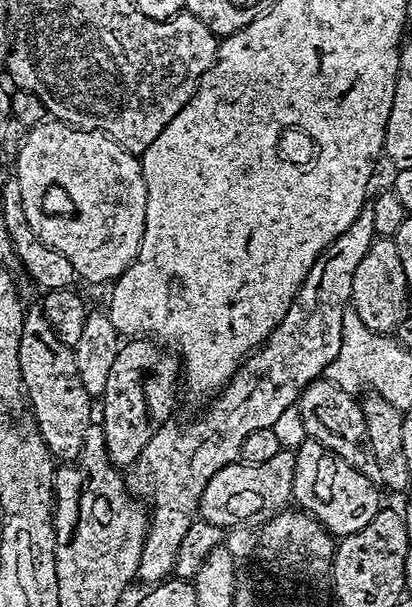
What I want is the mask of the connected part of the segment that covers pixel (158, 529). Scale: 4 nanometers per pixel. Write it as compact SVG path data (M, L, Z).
M365 205L354 217L354 225L312 262L290 309L286 309L286 317L278 321L266 342L241 363L232 380L211 400L213 403L189 423L164 423L132 464L131 490L141 500L152 499L148 536L142 545L138 572L148 585L162 583L173 574L178 545L198 518L206 481L218 469L240 459L242 441L254 429L276 427L279 419L299 404L300 394L321 378L330 361L338 357L338 349L342 349L342 317L352 301L354 269L358 269L366 249L377 237L374 213L371 206Z

